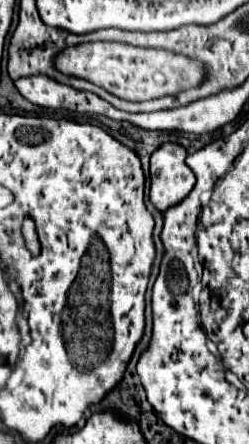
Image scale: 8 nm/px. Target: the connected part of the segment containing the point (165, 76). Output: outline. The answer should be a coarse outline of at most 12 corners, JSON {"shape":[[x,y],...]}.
{"shape":[[83,43],[61,73],[127,101],[175,95],[201,63],[165,49]]}

